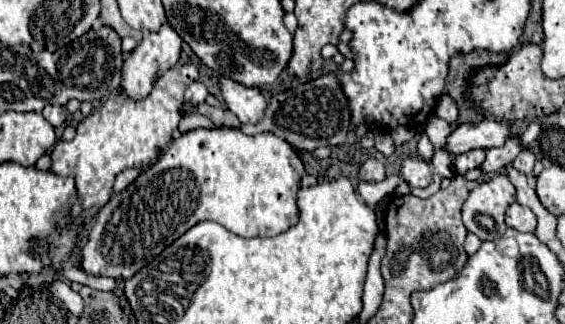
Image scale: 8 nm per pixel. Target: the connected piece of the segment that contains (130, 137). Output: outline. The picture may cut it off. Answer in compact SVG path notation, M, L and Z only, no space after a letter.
M193 64L173 66L155 82L151 94L141 102L115 94L99 110L79 122L77 134L71 142L59 140L55 144L51 152L51 172L73 176L77 186L77 202L69 212L71 222L77 220L77 224L85 224L85 220L95 216L97 210L109 202L113 180L119 172L125 168L145 170L159 158L181 120L179 106L183 104L183 92L193 80L197 80L197 74L199 72Z

